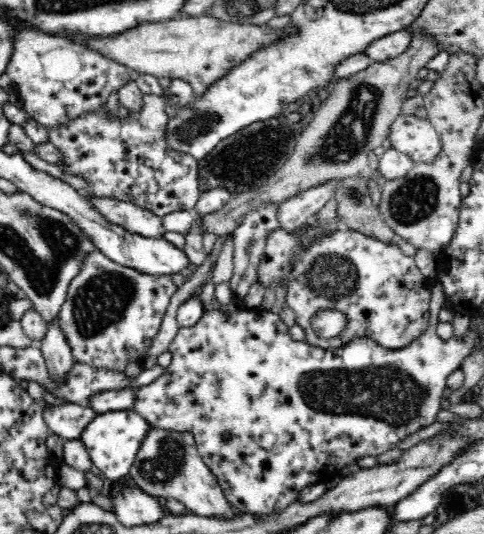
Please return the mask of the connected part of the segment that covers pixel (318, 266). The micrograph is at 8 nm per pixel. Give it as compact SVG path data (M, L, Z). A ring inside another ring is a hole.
M350 228L335 231L323 235L303 250L289 276L286 303L295 312L296 323L305 332L304 342L309 345L329 349L341 347L355 338L367 337L385 349L395 350L415 341L429 327L431 281L420 272L414 257L408 256L397 244L381 242ZM320 309L337 309L347 316L347 325L341 335L323 339L313 331L311 318Z

